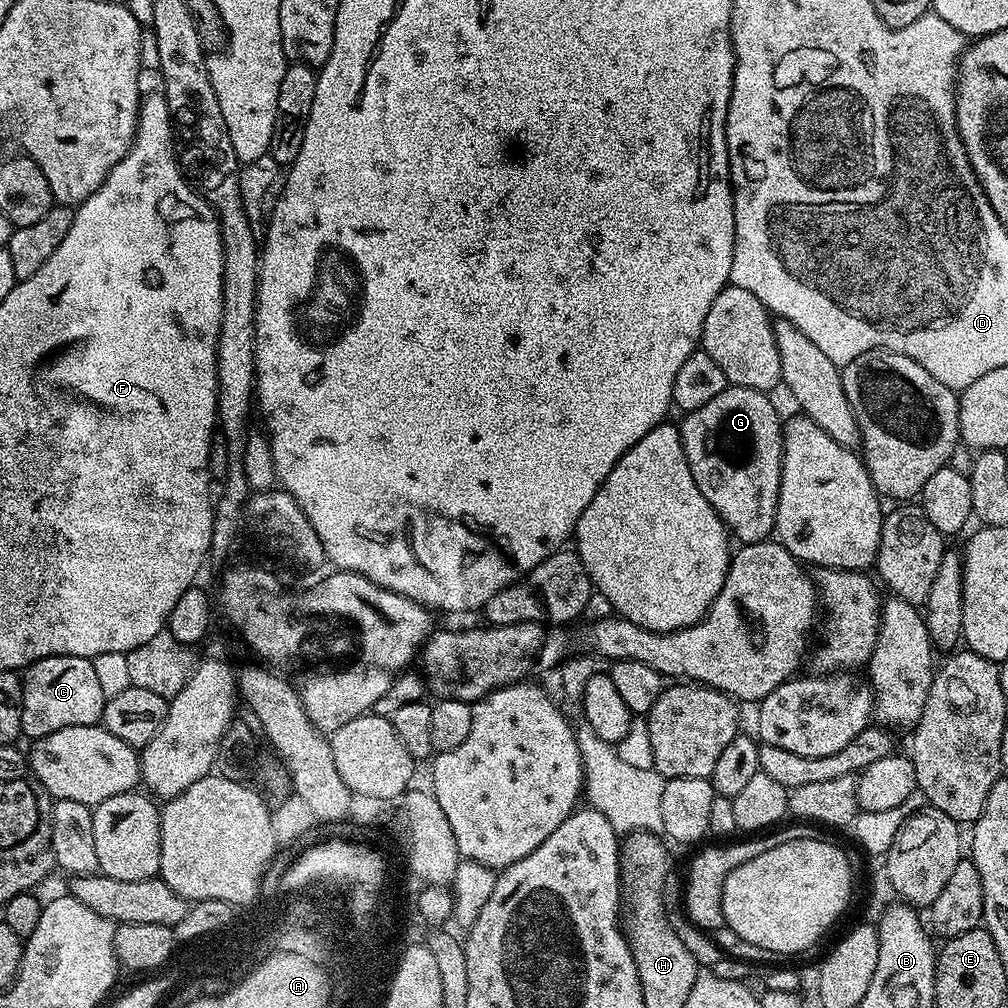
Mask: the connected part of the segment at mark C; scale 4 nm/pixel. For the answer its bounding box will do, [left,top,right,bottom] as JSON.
[22,656,104,738]

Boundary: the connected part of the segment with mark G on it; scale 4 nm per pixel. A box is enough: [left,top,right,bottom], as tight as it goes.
[678,386,784,545]

